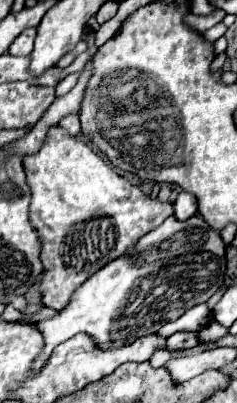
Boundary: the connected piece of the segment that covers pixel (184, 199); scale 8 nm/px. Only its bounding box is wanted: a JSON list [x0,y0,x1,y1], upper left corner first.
[174,192,196,220]

